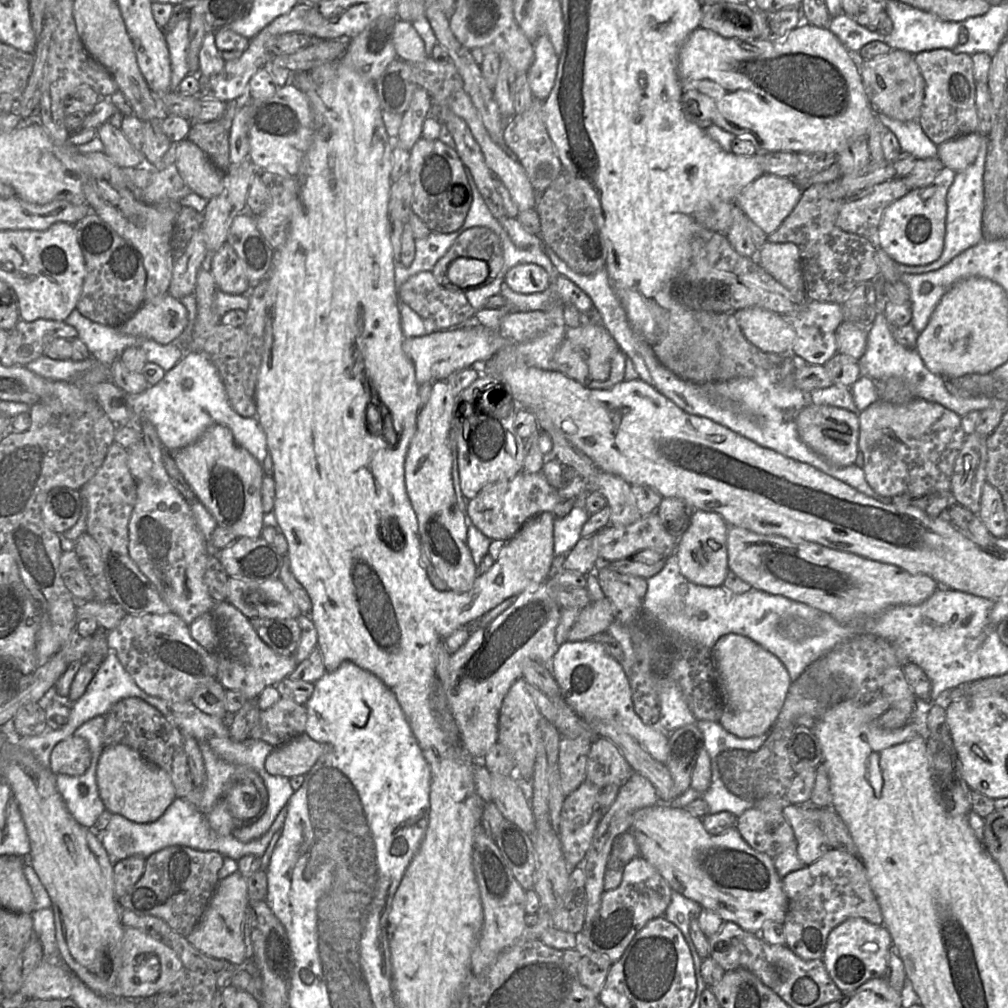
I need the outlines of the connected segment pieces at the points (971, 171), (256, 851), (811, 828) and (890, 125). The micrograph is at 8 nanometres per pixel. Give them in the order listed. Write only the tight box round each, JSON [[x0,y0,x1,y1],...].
[[897,136,988,274],[97,797,287,864],[783,804,831,865],[878,113,938,159]]

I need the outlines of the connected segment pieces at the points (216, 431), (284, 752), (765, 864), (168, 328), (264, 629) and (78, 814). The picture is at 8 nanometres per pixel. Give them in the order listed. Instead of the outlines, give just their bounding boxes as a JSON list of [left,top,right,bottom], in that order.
[[172,424,263,538],[265,732,326,779],[629,803,788,936],[119,293,187,345],[250,618,301,656],[56,765,105,828]]

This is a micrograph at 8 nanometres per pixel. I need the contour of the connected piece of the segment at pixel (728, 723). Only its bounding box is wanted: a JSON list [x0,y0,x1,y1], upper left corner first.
[711,633,791,738]

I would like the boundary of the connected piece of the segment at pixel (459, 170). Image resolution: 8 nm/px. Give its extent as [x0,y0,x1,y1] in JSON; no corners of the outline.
[408,137,473,233]

